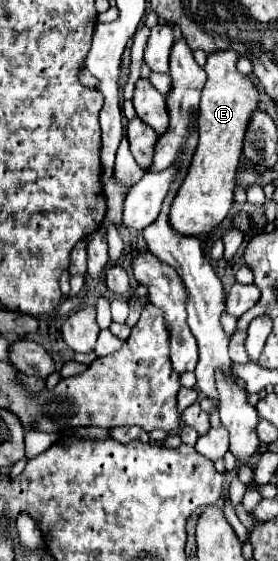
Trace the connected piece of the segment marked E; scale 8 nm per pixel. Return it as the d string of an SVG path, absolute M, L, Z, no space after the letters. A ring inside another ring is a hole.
M233 51L207 55L207 83L199 103L199 145L169 211L169 225L181 235L197 237L203 251L211 231L223 223L233 205L235 167L243 153L245 127L259 103L259 91L247 75L237 71L237 59L239 55Z

